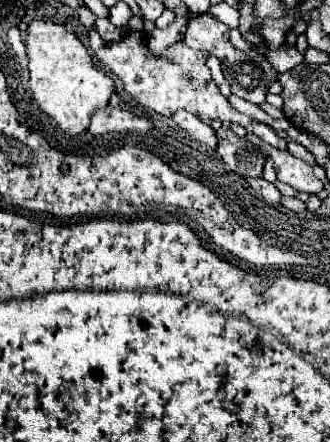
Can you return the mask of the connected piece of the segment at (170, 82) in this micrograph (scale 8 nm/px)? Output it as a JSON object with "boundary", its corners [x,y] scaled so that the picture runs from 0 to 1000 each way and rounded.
{"boundary":[[[397,72],[361,95],[330,95],[294,118],[294,149],[318,163],[342,163],[367,176],[379,190],[379,208],[415,226],[427,240],[488,258],[488,262],[524,262],[530,249],[567,249],[591,262],[621,262],[670,276],[724,276],[752,301],[797,312],[809,326],[867,339],[870,321],[839,308],[824,287],[803,278],[782,276],[742,258],[724,258],[688,222],[664,208],[658,190],[639,176],[639,163],[627,154],[633,118],[597,118],[561,104],[561,95],[530,95],[494,118],[464,118],[445,95],[439,79],[427,72]]]}

